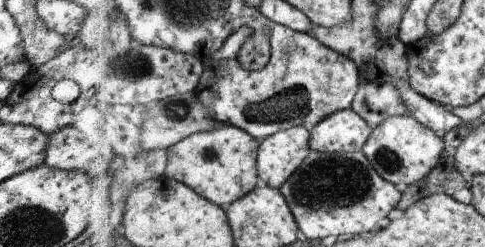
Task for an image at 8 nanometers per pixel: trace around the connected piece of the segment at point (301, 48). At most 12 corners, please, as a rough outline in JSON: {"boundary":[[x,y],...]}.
{"boundary":[[269,22],[271,57],[239,64],[244,26],[195,91],[262,142],[351,108],[355,62]]}

